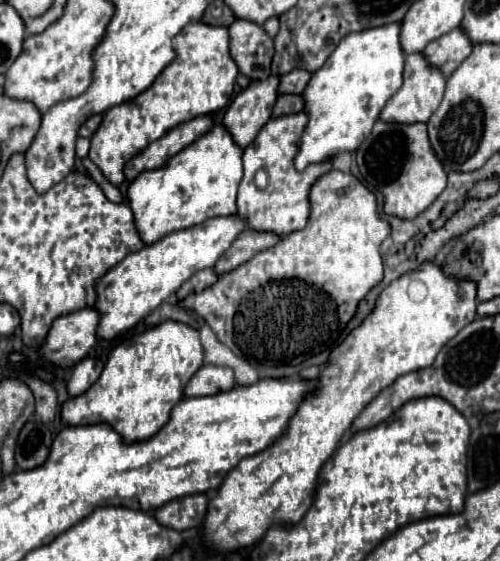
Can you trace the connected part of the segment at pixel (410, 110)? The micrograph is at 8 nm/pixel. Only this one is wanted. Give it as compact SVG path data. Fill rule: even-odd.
M408 54L402 90L398 90L398 94L394 94L394 98L390 98L390 102L386 102L386 106L382 108L380 120L382 122L398 122L398 124L428 122L428 118L434 114L434 110L442 102L444 86L446 86L446 78L442 76L440 70L432 68L422 54Z

